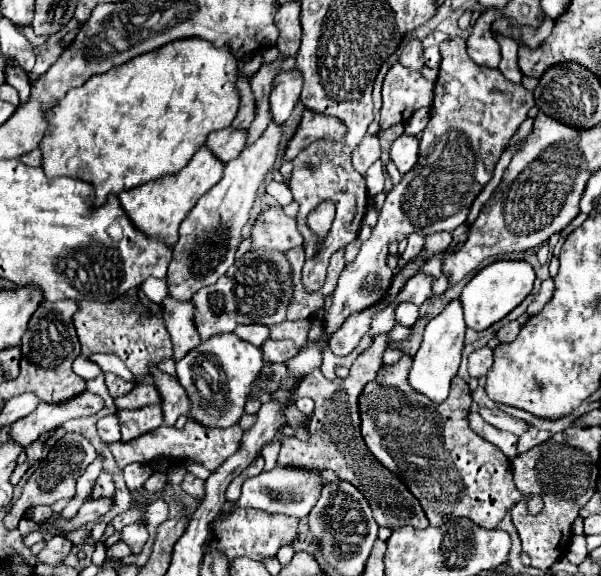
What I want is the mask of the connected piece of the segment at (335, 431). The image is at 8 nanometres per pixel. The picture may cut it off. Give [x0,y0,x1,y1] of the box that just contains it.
[276,336,428,530]

